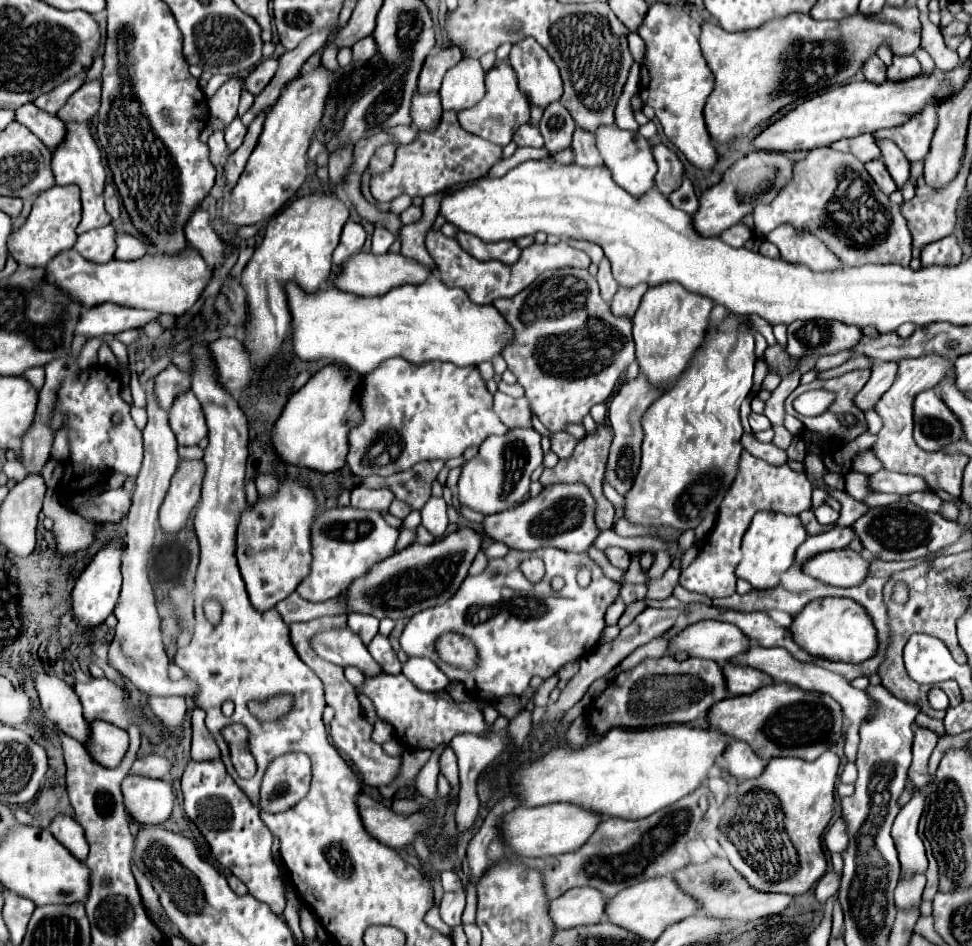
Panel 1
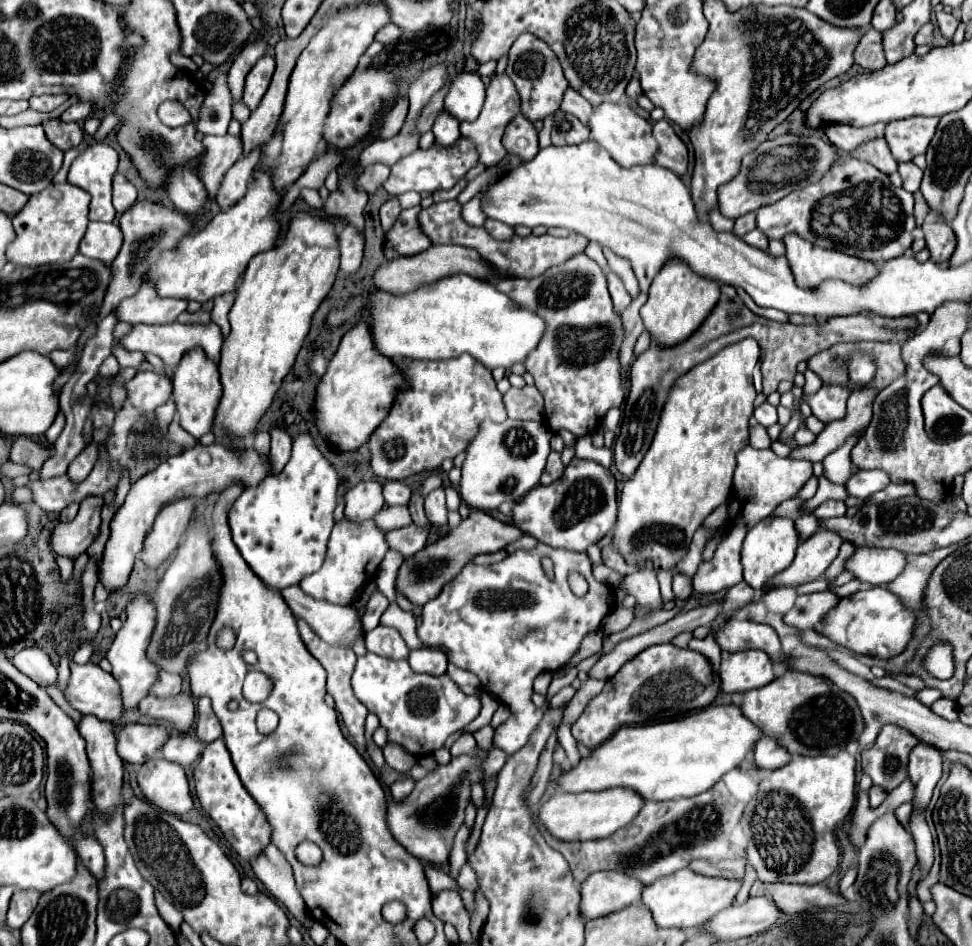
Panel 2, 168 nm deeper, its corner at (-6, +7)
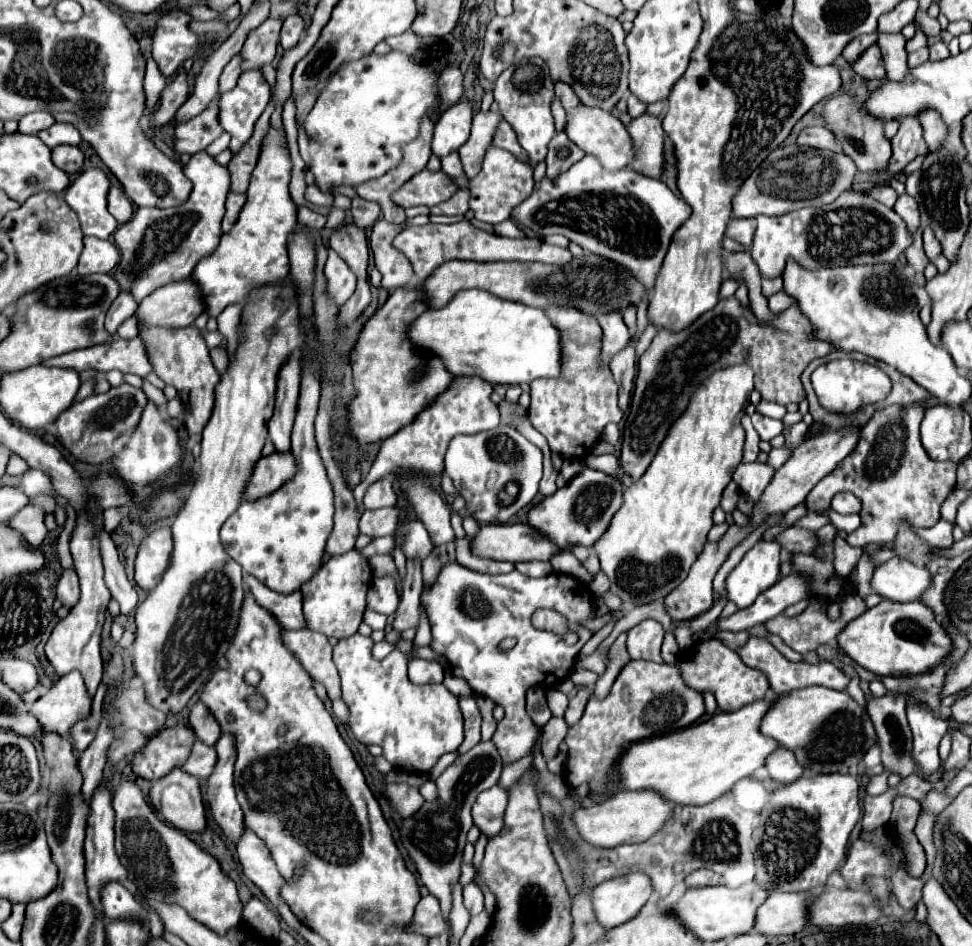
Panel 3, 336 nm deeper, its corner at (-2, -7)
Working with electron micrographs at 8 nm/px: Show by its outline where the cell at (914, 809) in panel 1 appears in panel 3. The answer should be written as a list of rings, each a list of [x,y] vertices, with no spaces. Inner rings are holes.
[[[910,705],[908,707],[908,723],[914,735],[914,749],[912,757],[918,767],[920,777],[930,777],[934,771],[942,767],[938,755],[938,743],[948,731],[948,721],[936,719],[926,705]]]

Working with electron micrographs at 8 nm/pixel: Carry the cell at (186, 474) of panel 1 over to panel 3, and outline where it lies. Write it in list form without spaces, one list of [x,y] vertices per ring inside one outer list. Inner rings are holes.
[[[160,525],[154,531],[148,533],[148,537],[142,539],[140,547],[138,547],[138,555],[136,555],[136,583],[142,589],[154,589],[168,563],[170,563],[170,555],[172,555],[172,531],[168,525]]]

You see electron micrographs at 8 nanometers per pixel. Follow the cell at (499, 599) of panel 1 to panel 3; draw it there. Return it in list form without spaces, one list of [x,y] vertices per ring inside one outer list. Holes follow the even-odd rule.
[[[458,563],[442,567],[428,595],[424,595],[422,603],[432,627],[430,649],[444,655],[452,673],[464,679],[476,695],[492,699],[506,711],[492,737],[504,765],[514,763],[532,751],[538,727],[524,711],[524,695],[534,685],[554,685],[568,679],[574,671],[582,645],[592,637],[592,631],[582,623],[596,617],[594,601],[596,597],[590,589],[562,573],[550,573],[540,579],[526,577],[516,569],[506,575],[482,575],[460,567]],[[538,607],[562,613],[568,619],[570,629],[578,635],[578,643],[566,645],[560,637],[554,637],[554,633],[534,629],[530,617]],[[504,637],[514,637],[518,643],[502,653],[498,651],[498,643]]]

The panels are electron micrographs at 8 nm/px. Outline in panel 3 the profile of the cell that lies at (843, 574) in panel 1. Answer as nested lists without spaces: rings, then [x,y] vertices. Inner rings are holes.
[[[892,557],[890,561],[874,567],[870,587],[882,599],[890,601],[916,601],[922,591],[930,585],[930,575],[926,567],[914,565],[906,559]]]

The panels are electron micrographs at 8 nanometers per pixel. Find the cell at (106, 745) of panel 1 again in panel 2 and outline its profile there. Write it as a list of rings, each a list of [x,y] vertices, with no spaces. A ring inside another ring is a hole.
[[[124,725],[118,733],[118,755],[126,763],[146,763],[168,739],[168,729],[162,725]]]

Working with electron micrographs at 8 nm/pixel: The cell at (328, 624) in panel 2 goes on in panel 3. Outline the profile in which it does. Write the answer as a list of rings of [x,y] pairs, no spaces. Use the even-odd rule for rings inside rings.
[[[252,575],[244,577],[244,585],[250,589],[256,603],[268,609],[284,629],[308,629],[304,621],[304,613],[302,613],[302,593],[300,591],[294,591],[292,595],[280,595],[264,587],[260,581],[252,579]]]

